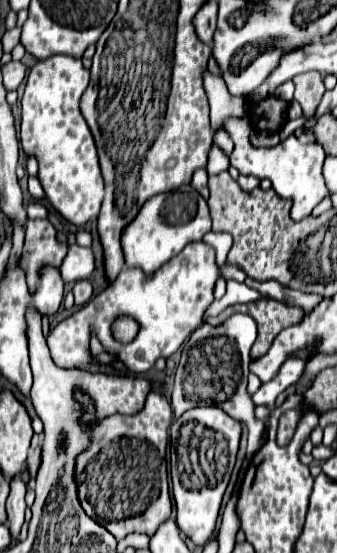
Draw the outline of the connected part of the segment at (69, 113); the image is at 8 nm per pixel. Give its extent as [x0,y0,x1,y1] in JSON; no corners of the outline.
[19,55,103,227]

